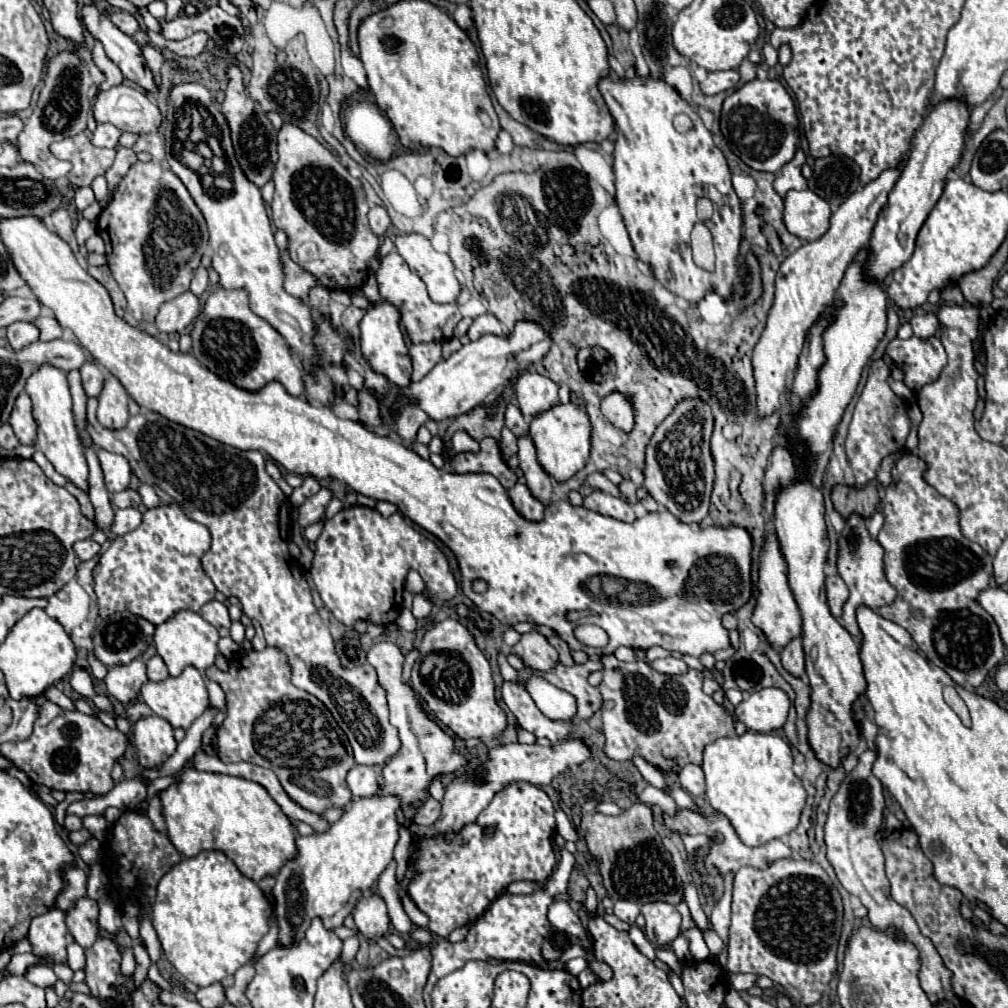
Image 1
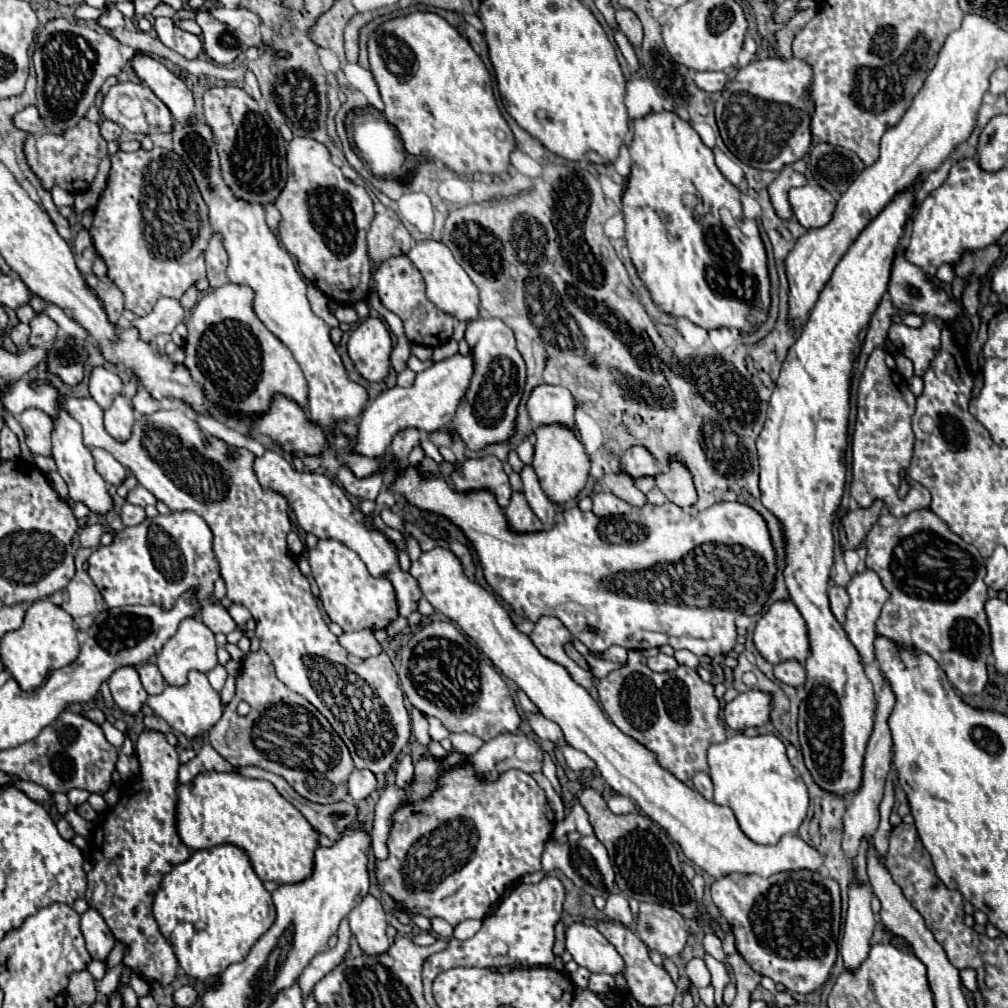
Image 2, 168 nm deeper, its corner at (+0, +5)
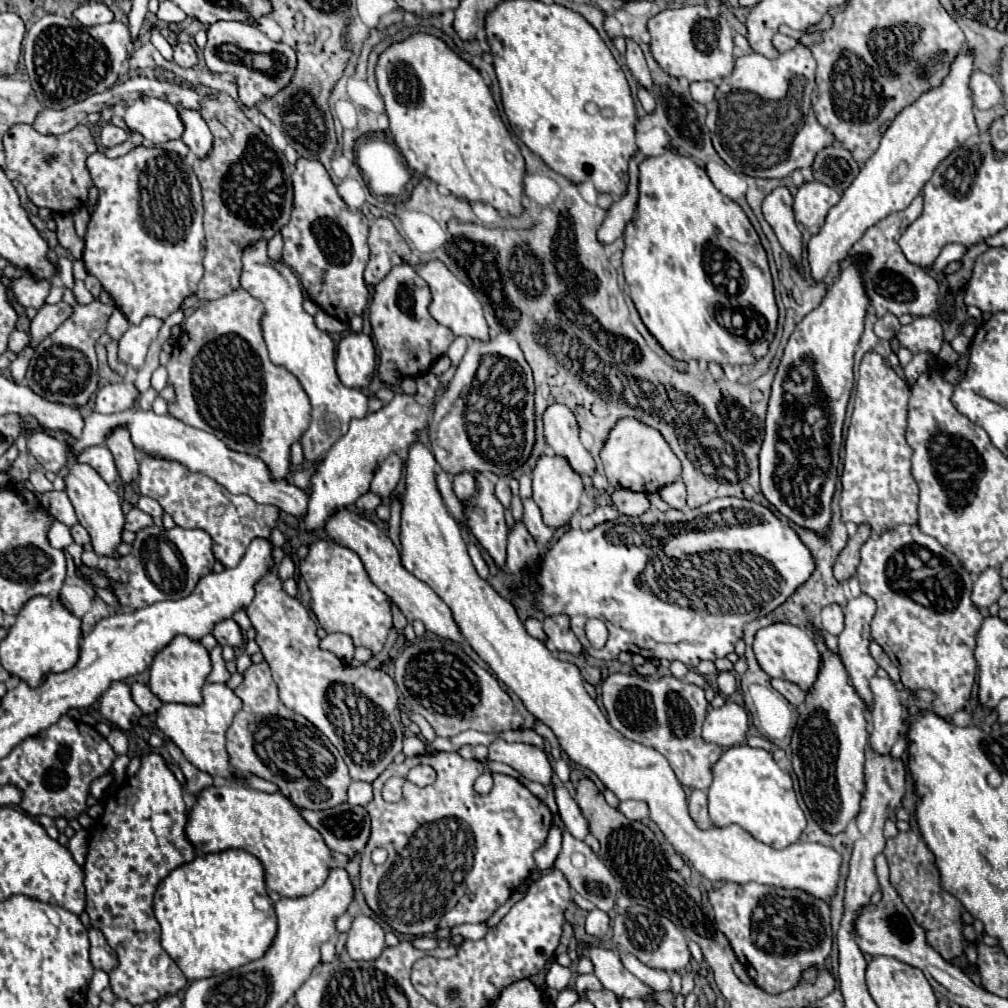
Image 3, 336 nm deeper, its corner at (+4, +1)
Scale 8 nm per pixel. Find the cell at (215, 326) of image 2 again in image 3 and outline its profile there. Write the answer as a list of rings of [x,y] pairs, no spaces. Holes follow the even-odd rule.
[[[236,290],[224,298],[200,304],[182,322],[182,336],[176,340],[166,364],[170,374],[168,384],[176,392],[174,402],[168,404],[168,414],[188,426],[214,434],[230,450],[260,458],[274,480],[286,480],[290,476],[290,446],[302,438],[310,424],[310,400],[290,372],[270,362],[262,340],[262,316],[262,302],[252,298],[246,290]]]

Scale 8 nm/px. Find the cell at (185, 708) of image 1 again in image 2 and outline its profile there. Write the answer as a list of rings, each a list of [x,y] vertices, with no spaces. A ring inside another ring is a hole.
[[[192,670],[188,674],[188,682],[184,686],[168,686],[162,694],[148,696],[146,702],[154,710],[156,716],[164,718],[176,732],[182,732],[188,740],[194,740],[200,732],[210,730],[218,722],[218,718],[222,716],[220,696],[212,690],[206,674],[196,672],[196,670]]]

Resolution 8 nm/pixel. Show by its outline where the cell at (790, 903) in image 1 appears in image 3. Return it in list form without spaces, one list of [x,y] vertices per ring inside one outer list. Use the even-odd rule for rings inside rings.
[[[748,882],[744,886],[728,884],[724,888],[710,892],[710,902],[716,912],[718,930],[728,938],[736,958],[744,964],[746,972],[758,988],[768,994],[780,994],[798,984],[800,972],[808,966],[822,968],[826,956],[832,948],[832,928],[830,928],[830,906],[824,900],[818,900],[806,892],[784,890],[774,886],[762,886]]]

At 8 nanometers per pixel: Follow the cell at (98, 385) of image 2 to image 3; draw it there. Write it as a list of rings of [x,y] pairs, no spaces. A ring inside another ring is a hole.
[[[132,382],[108,384],[98,390],[94,410],[102,414],[124,412],[124,410],[130,410],[138,398],[140,398],[140,392]]]

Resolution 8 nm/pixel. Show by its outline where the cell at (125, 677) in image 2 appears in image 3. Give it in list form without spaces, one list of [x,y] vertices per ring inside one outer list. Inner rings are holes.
[[[114,682],[100,698],[100,714],[122,732],[132,730],[138,720],[140,712],[138,706],[130,700],[130,688],[124,682]]]

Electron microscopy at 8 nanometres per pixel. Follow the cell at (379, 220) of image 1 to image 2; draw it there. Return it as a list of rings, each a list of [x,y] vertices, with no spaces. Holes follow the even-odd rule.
[[[386,208],[382,214],[376,214],[368,232],[368,248],[370,258],[382,262],[390,256],[406,254],[412,248],[414,240],[400,222],[398,214]]]

